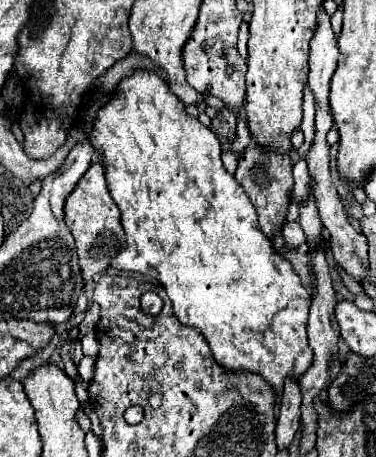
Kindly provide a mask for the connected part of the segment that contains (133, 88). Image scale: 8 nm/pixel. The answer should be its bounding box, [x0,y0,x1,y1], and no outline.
[88,70,312,394]

